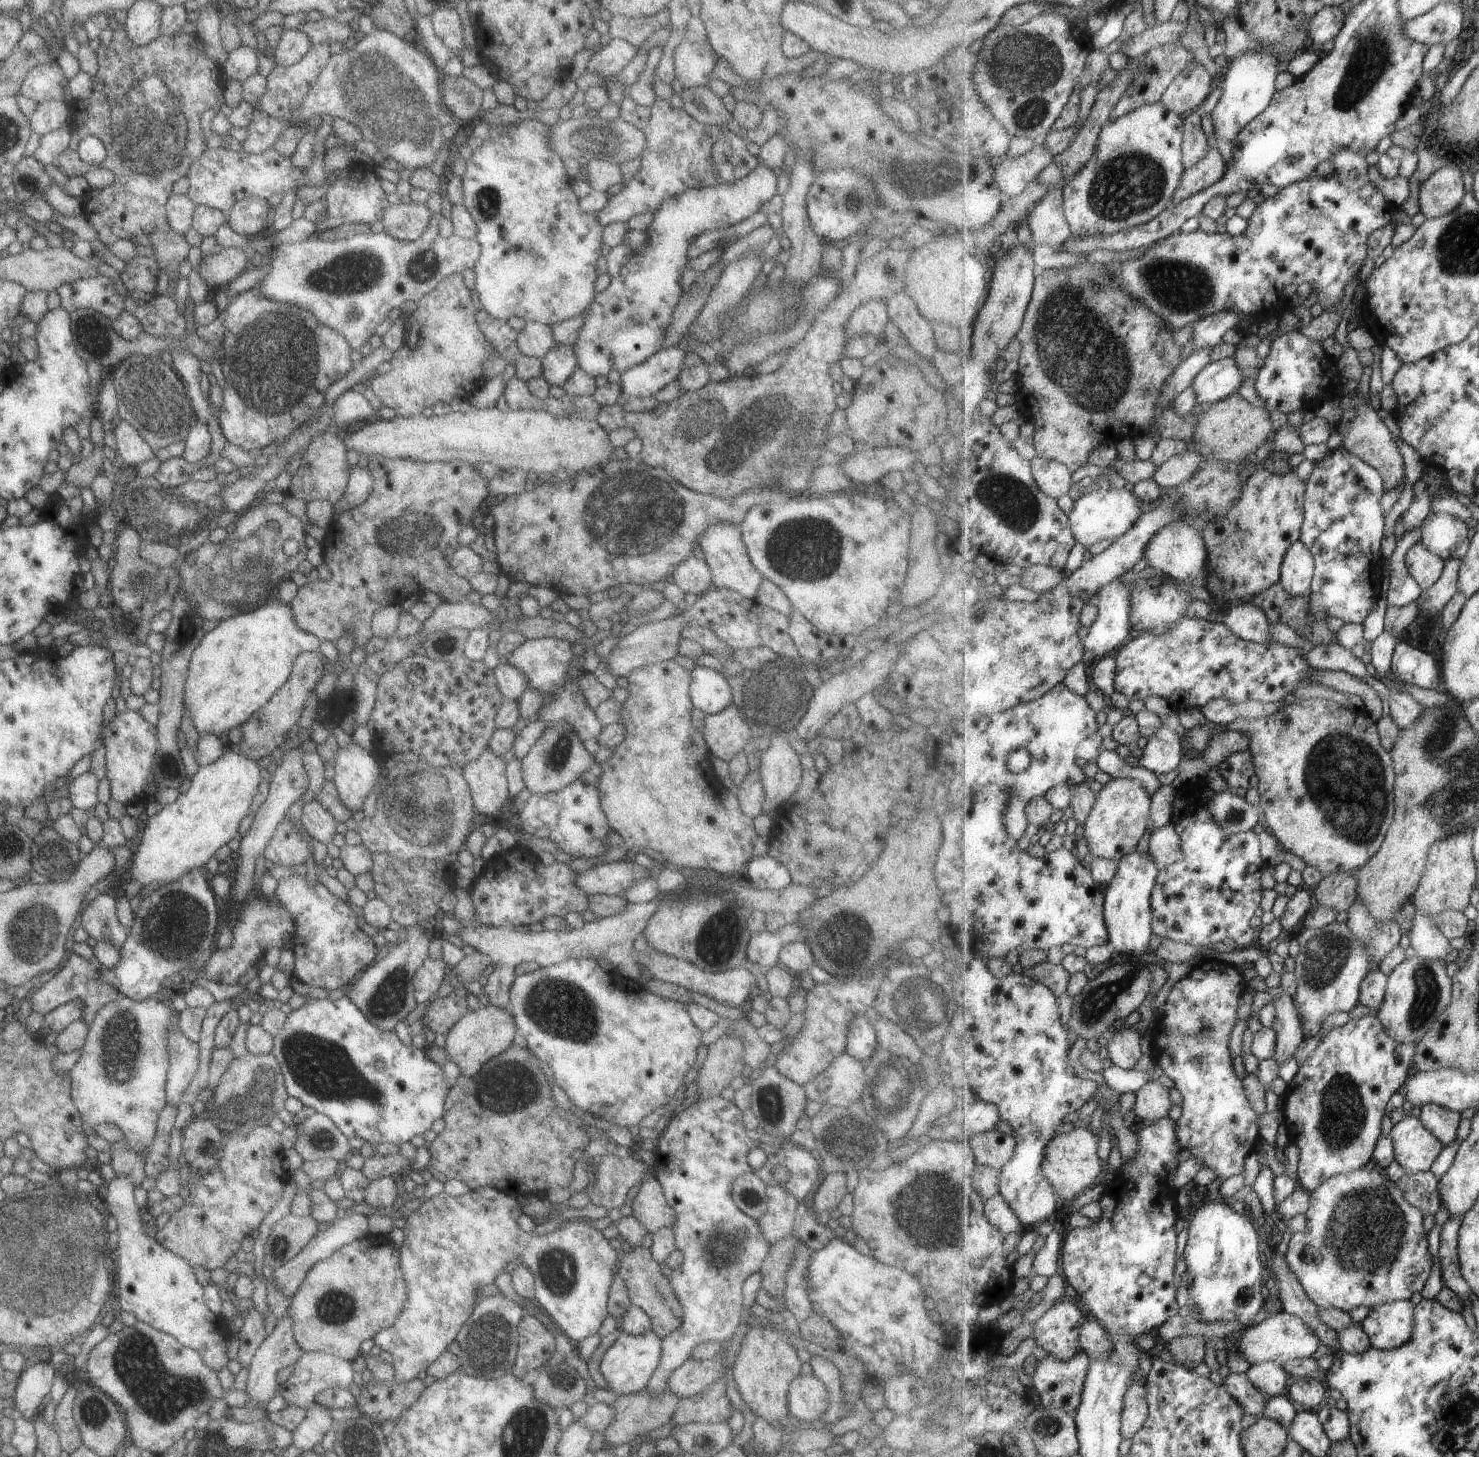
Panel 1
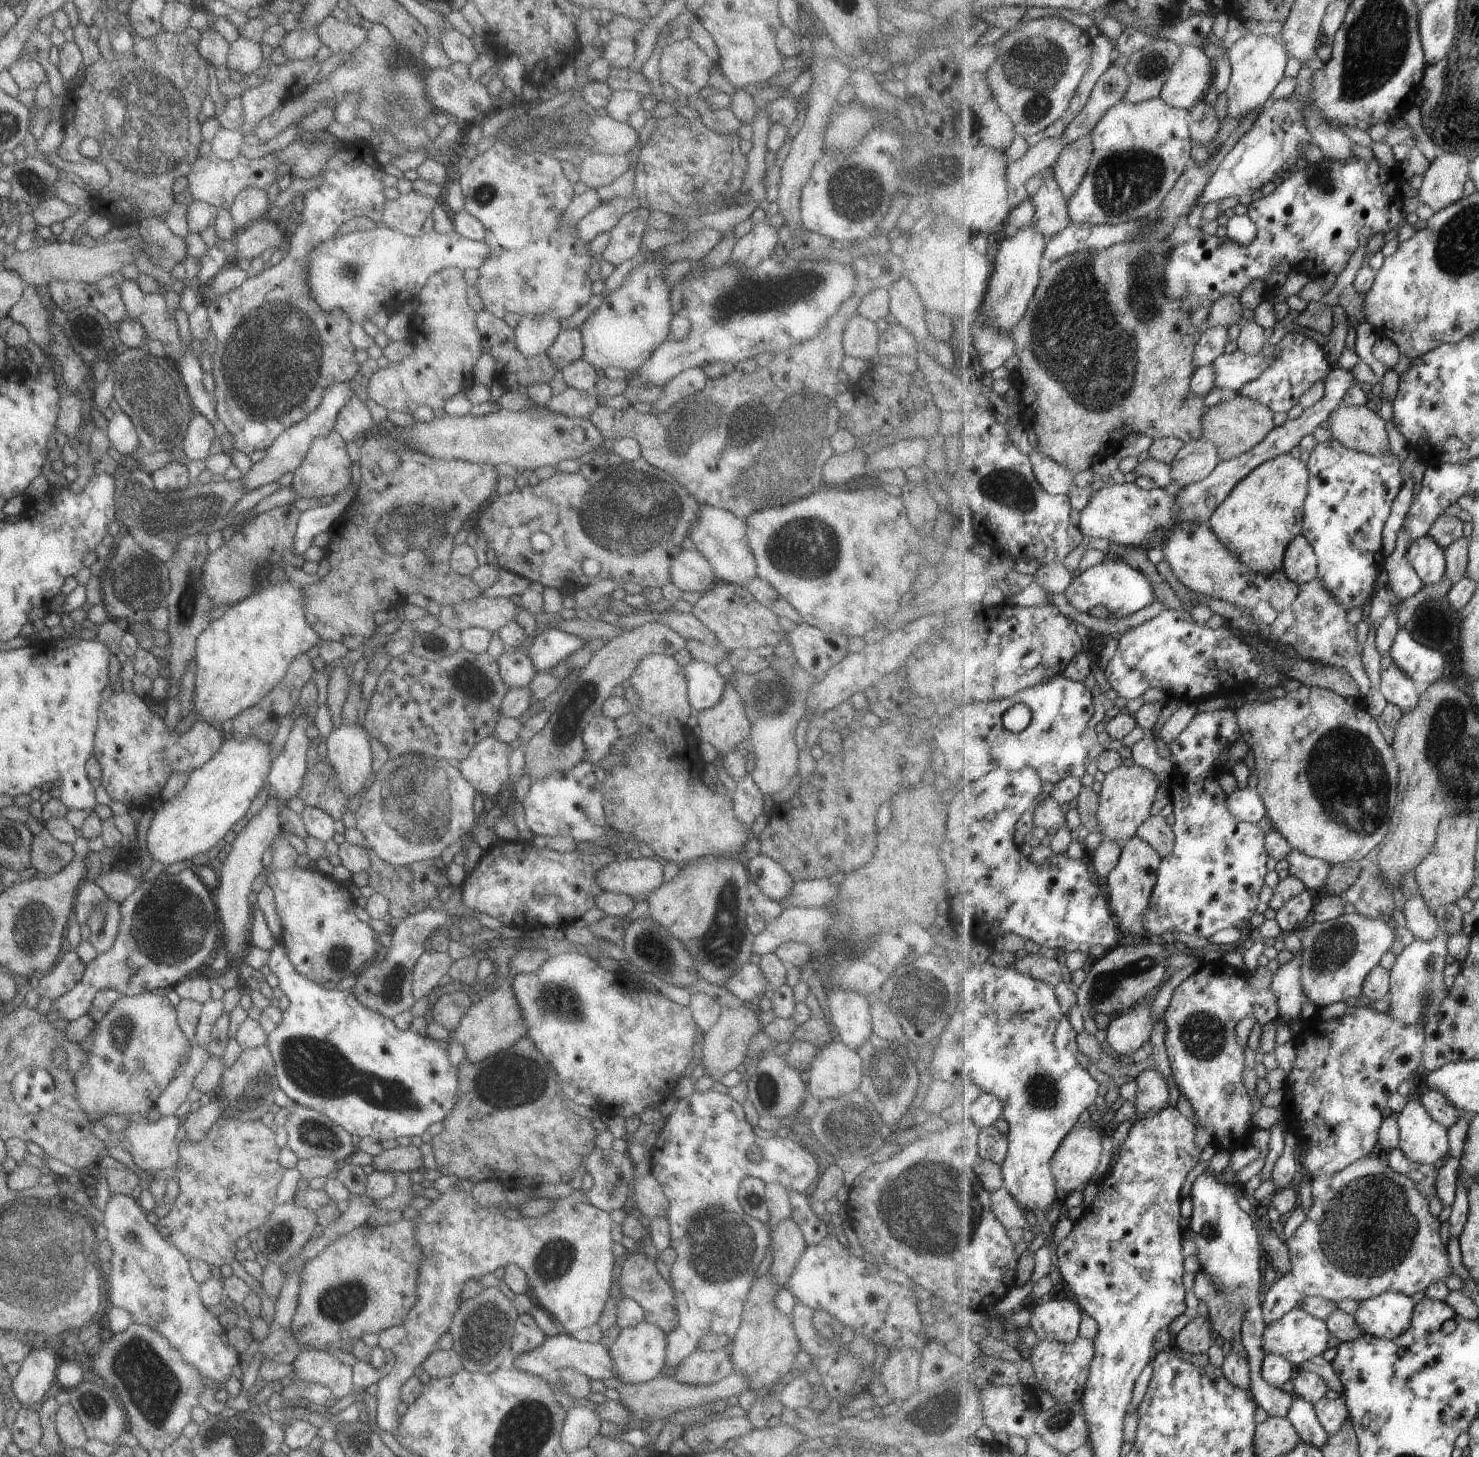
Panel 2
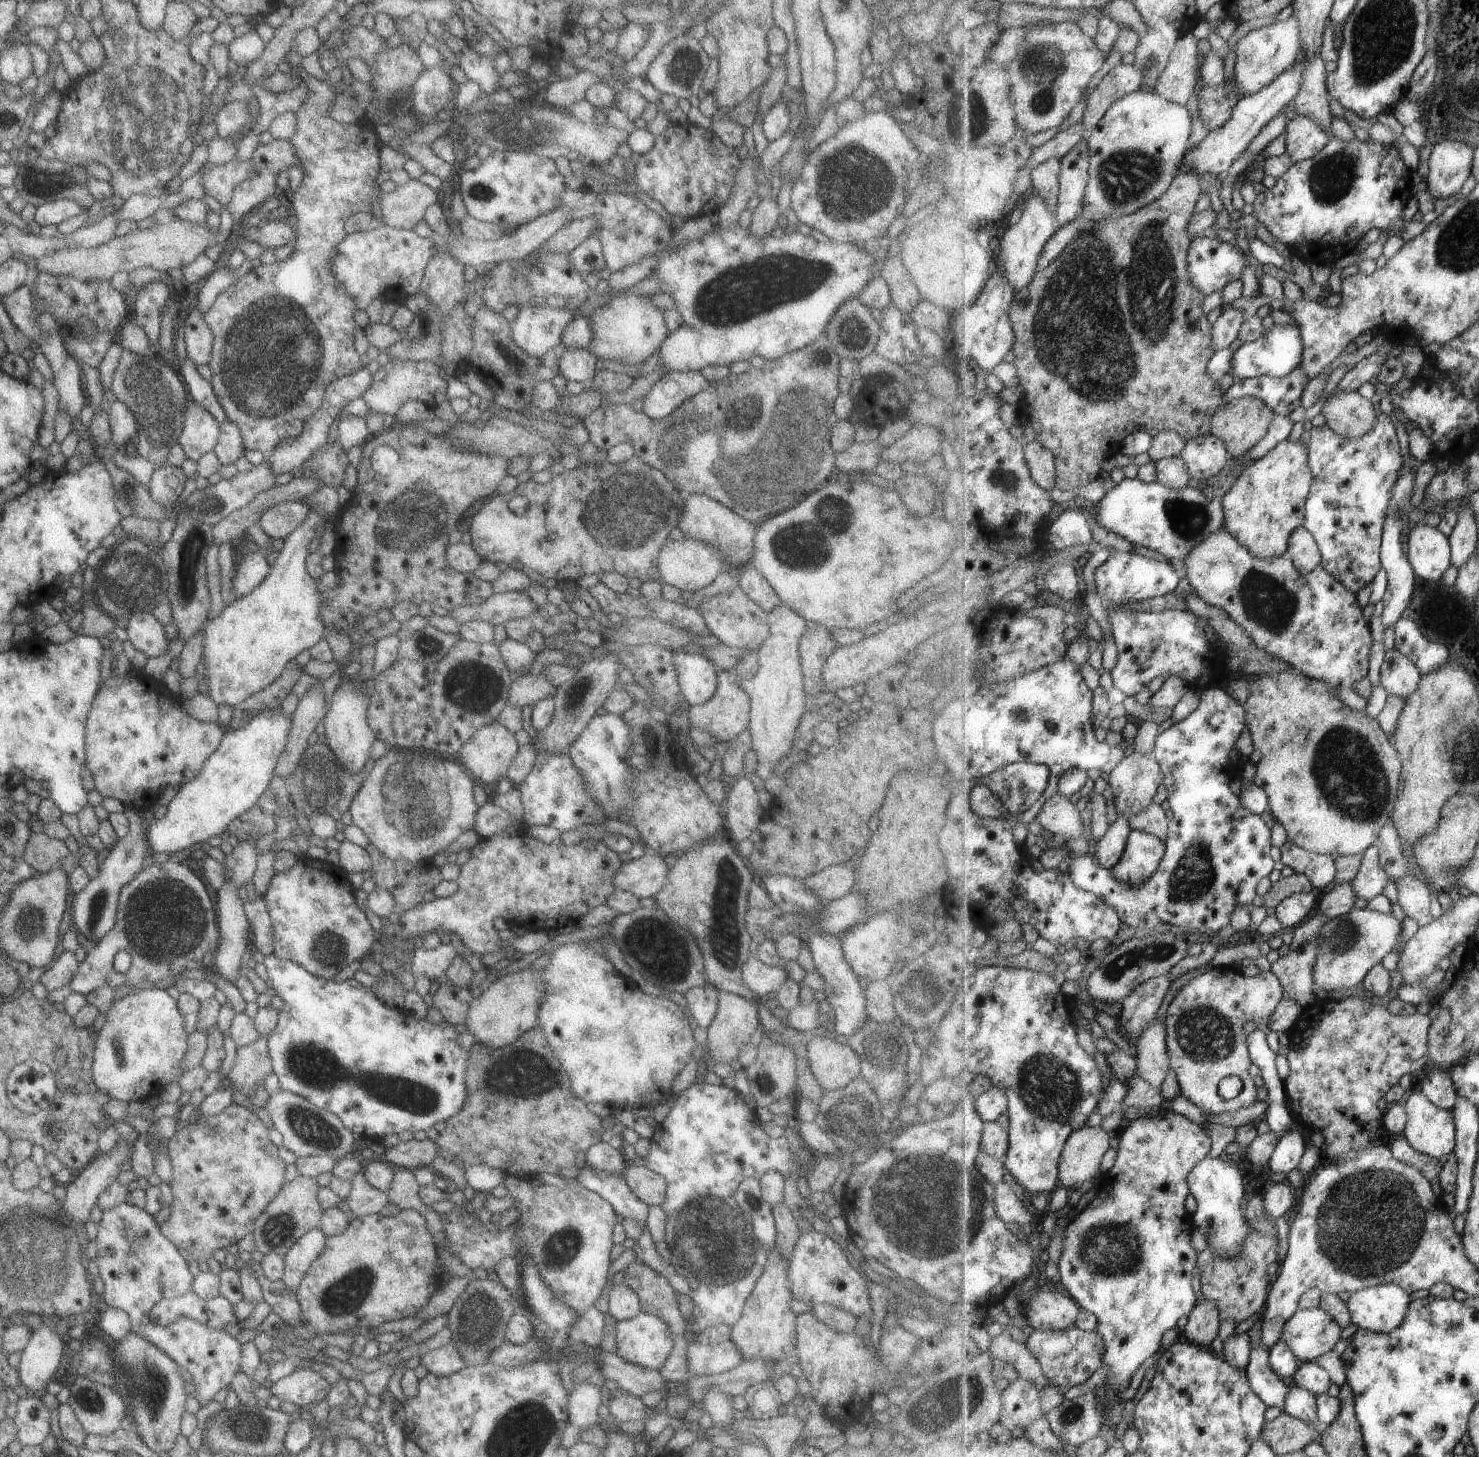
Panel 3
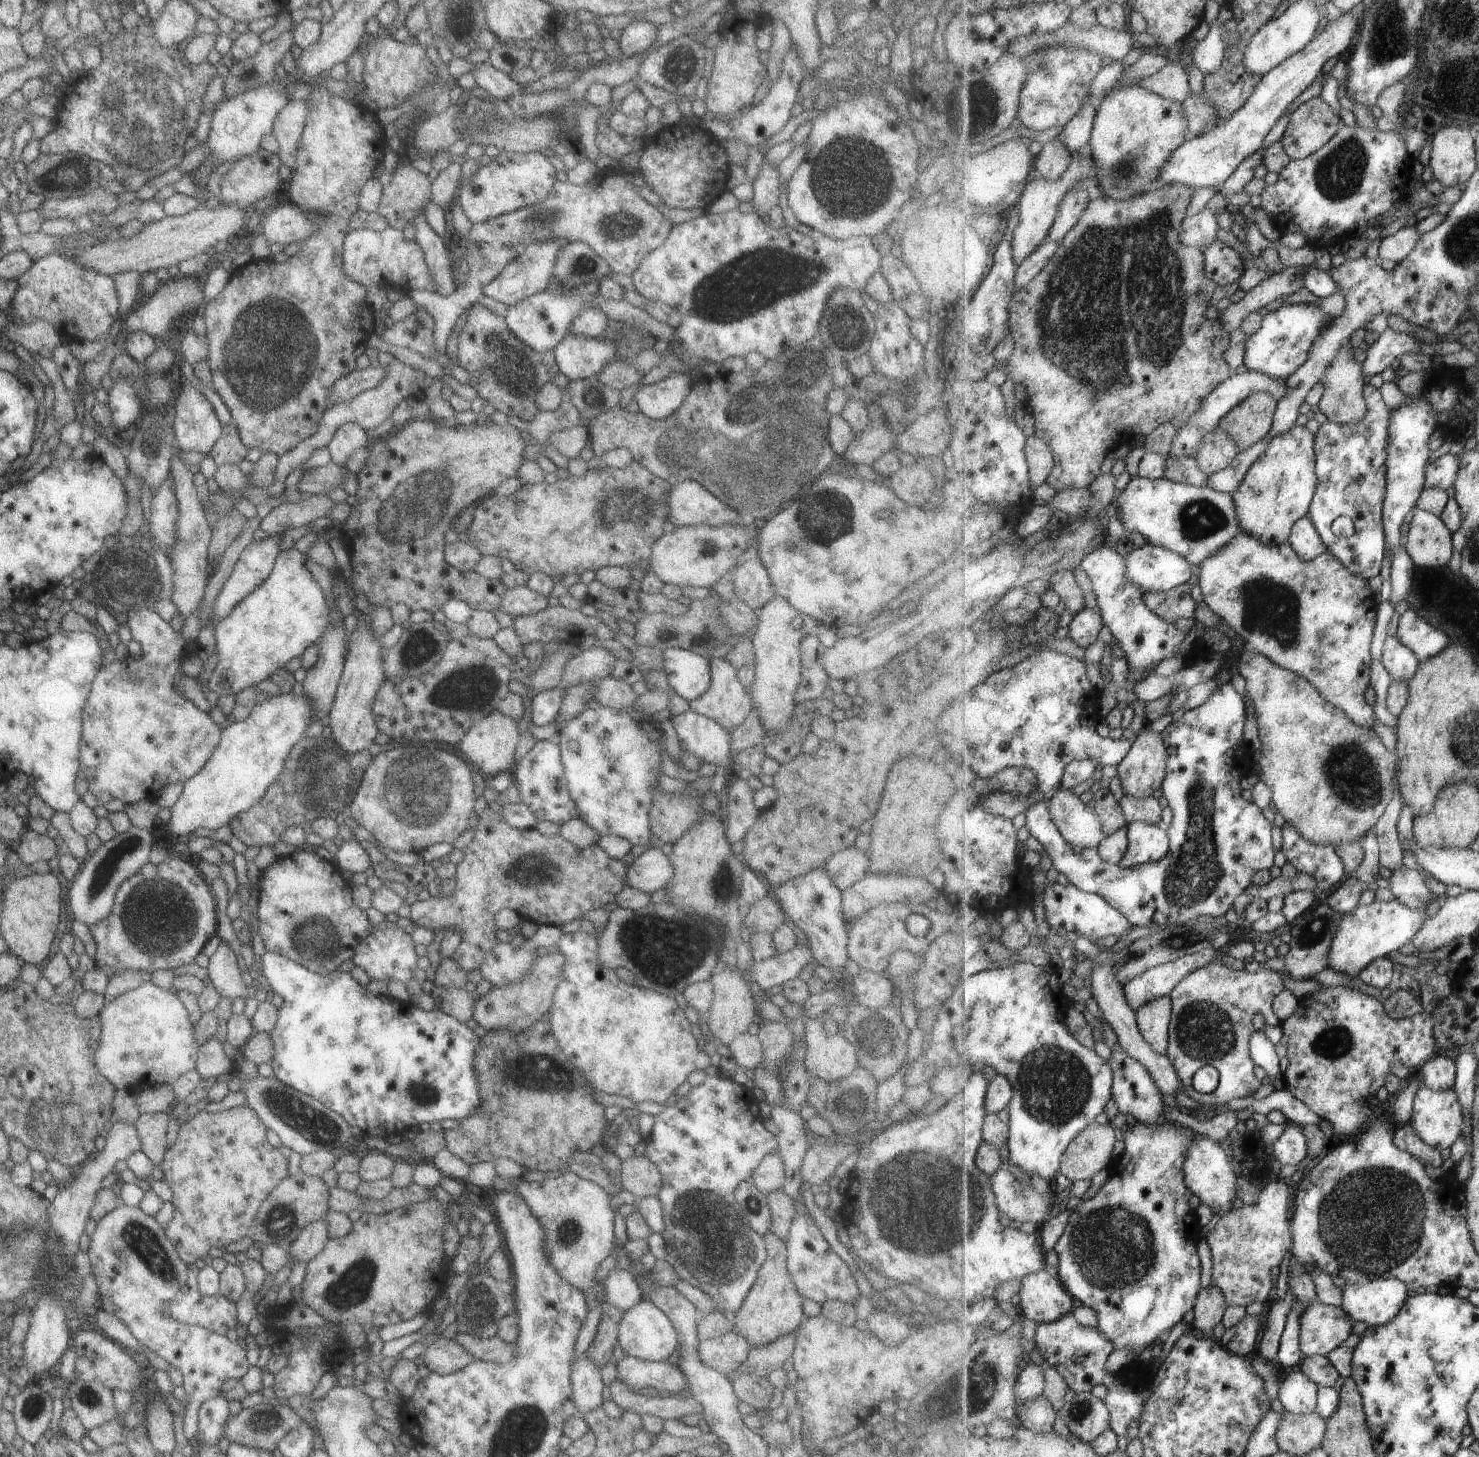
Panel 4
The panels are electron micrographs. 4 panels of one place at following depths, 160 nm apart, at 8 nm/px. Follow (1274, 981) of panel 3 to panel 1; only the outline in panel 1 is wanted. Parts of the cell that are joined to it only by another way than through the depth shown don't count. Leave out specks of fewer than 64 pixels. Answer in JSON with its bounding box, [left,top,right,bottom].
[1153,960,1260,1180]

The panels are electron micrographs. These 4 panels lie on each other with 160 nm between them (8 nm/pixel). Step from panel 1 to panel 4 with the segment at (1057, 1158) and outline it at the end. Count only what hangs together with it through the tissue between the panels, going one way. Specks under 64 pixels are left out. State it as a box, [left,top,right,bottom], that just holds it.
[1061,1123,1119,1182]

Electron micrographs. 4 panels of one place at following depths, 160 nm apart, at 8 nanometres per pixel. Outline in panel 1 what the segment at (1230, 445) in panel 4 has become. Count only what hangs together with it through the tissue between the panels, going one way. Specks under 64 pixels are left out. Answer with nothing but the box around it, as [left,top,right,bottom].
[1151,442,1204,488]

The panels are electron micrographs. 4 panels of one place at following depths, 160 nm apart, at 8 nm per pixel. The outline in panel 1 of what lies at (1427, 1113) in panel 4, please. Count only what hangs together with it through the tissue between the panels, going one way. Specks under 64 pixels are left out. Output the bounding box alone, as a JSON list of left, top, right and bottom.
[1391,1114,1444,1173]

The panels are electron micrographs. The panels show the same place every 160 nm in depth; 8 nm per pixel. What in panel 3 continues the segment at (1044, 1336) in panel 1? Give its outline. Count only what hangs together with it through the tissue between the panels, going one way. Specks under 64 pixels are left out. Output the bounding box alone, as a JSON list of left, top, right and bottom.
[1026,1282,1082,1330]

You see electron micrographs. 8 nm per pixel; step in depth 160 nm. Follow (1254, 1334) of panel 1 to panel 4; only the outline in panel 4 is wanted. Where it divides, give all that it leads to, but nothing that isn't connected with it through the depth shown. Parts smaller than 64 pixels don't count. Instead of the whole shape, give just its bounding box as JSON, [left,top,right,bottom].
[1300,1302,1354,1357]

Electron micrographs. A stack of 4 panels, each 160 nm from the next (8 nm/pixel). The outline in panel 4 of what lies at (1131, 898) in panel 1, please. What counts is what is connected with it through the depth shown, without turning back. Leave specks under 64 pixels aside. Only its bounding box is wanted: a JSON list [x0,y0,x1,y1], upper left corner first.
[1120,821,1170,868]

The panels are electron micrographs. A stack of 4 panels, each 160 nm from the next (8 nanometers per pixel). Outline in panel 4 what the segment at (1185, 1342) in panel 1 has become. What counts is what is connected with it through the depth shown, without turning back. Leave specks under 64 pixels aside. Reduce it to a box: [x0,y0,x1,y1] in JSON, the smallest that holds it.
[1190,1285,1227,1336]

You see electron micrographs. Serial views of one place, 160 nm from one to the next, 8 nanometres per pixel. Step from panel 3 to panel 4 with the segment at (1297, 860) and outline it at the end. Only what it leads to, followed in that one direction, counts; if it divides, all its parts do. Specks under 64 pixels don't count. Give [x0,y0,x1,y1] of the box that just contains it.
[1281,823,1345,890]

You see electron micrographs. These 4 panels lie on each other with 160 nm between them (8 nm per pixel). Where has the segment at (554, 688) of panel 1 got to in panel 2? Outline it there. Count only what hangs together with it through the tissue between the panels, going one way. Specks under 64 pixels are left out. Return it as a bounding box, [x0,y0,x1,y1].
[524,628,618,764]

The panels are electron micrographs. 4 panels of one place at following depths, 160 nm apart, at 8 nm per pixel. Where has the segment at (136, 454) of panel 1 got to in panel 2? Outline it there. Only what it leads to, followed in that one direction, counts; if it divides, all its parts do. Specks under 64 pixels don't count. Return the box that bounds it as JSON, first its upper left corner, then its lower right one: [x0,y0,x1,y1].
[106,411,139,456]

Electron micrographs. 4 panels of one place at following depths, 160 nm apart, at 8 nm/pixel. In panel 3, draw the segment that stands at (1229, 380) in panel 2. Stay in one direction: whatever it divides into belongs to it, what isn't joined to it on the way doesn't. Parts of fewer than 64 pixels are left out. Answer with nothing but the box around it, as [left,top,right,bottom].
[1229,324,1304,380]

